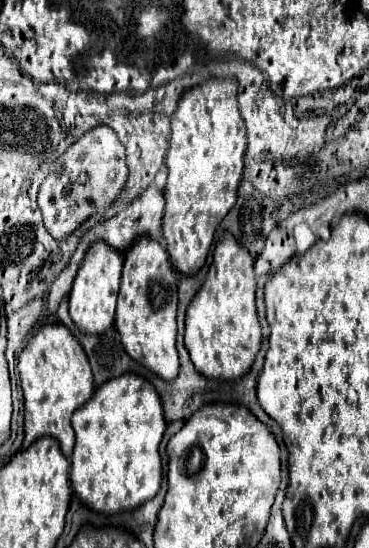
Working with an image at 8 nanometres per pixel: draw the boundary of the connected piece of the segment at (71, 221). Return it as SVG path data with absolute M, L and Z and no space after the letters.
M95 126L65 150L39 188L39 208L45 228L57 240L69 236L89 216L103 212L105 206L117 198L125 180L127 166L123 144L109 126Z

